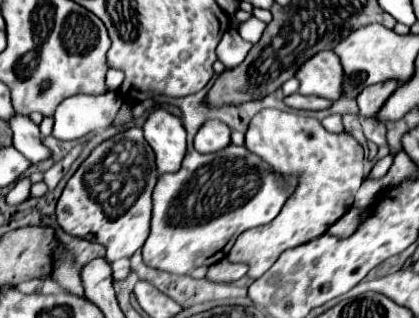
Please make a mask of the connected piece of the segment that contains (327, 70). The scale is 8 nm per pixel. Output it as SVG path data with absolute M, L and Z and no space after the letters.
M322 51L322 55L308 59L296 77L300 79L298 91L302 95L316 95L330 101L344 97L344 67L334 51Z

